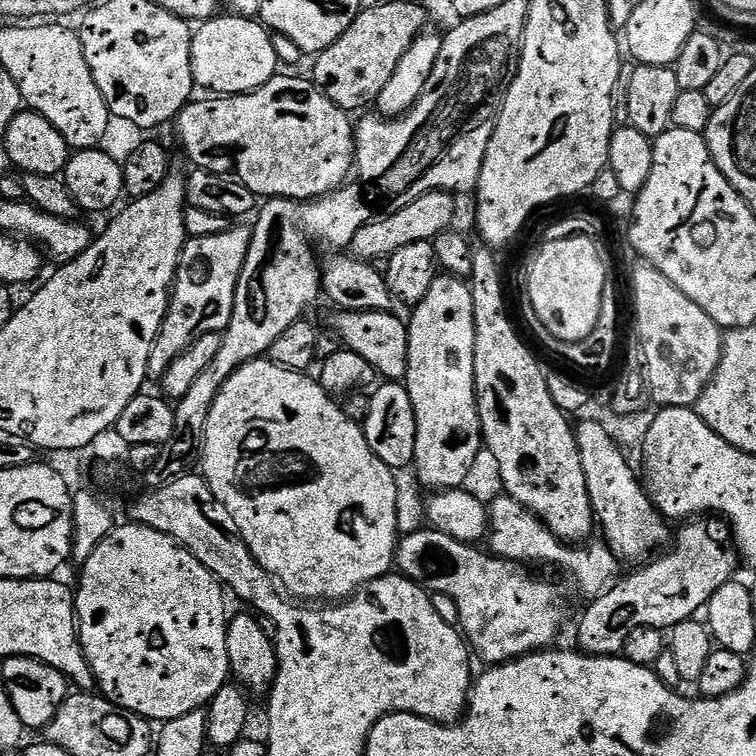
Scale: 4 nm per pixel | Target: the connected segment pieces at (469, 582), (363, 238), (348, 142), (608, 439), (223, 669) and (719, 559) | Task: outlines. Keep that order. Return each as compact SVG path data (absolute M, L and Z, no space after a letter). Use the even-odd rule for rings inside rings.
M423 526L417 532L408 532L399 537L396 545L395 567L399 575L419 584L432 594L454 598L460 615L459 627L477 657L481 656L485 665L504 664L507 660L517 660L529 652L547 649L556 640L560 627L564 624L564 604L560 596L544 580L535 580L529 569L515 560L504 560L487 551L479 552L479 547L463 544L450 534L437 532L431 526Z
M450 192L422 194L422 198L414 198L414 202L410 202L410 206L402 206L402 210L398 210L392 216L383 216L380 220L371 220L366 226L362 226L362 230L358 230L358 234L354 234L350 245L351 255L355 256L357 260L373 262L393 256L398 250L402 250L402 246L414 246L414 242L435 240L438 234L442 234L448 228L453 227L454 221L452 219L456 216L456 200L457 197Z
M277 74L270 82L263 84L258 90L253 92L243 92L241 96L221 96L208 98L212 100L193 99L188 103L180 115L174 121L174 129L180 135L180 144L184 147L184 152L193 161L191 162L197 168L205 168L214 174L222 174L223 176L235 176L256 195L257 198L279 198L282 200L298 200L307 202L310 200L318 200L322 196L329 196L344 187L346 181L353 175L354 165L356 163L356 137L354 135L354 124L349 113L342 111L334 102L330 102L330 98L326 98L326 94L322 94L319 88L312 83L311 79L300 76L284 76Z
M584 420L574 428L576 434L576 445L582 458L582 470L586 474L586 490L590 494L592 503L592 514L595 523L604 531L602 536L603 543L608 545L608 549L616 555L617 561L624 560L631 566L640 566L649 558L655 557L657 553L665 547L664 543L669 543L670 532L668 536L669 521L657 512L648 497L645 489L642 487L641 477L634 469L628 465L628 460L624 457L622 449L616 445L616 440L599 424L596 420Z
M127 522L113 527L111 534L92 551L90 558L83 561L80 572L80 585L75 585L76 622L80 629L80 645L90 662L90 670L96 675L99 691L108 699L114 701L119 708L130 710L134 714L144 717L149 722L163 722L182 718L182 714L190 714L195 708L204 708L209 700L222 690L222 686L229 683L230 665L228 663L228 622L230 611L224 605L226 589L194 554L190 554L177 540L162 534L158 530L148 528L145 524Z
M692 518L687 521L683 526L684 529L680 533L675 533L674 544L676 540L676 552L665 551L663 554L657 555L655 558L649 559L643 566L637 567L636 572L633 576L628 576L617 579L615 583L611 585L603 594L595 597L591 601L592 604L584 612L584 617L580 620L580 629L576 632L576 640L578 643L579 651L589 656L620 656L623 653L624 647L626 646L626 638L630 638L630 630L638 630L638 626L650 626L651 628L659 628L661 630L670 630L678 622L686 622L687 620L693 619L697 615L696 611L703 609L707 605L708 599L721 588L727 580L733 579L737 575L736 564L738 565L737 548L733 543L733 536L731 527L723 519L720 518Z

